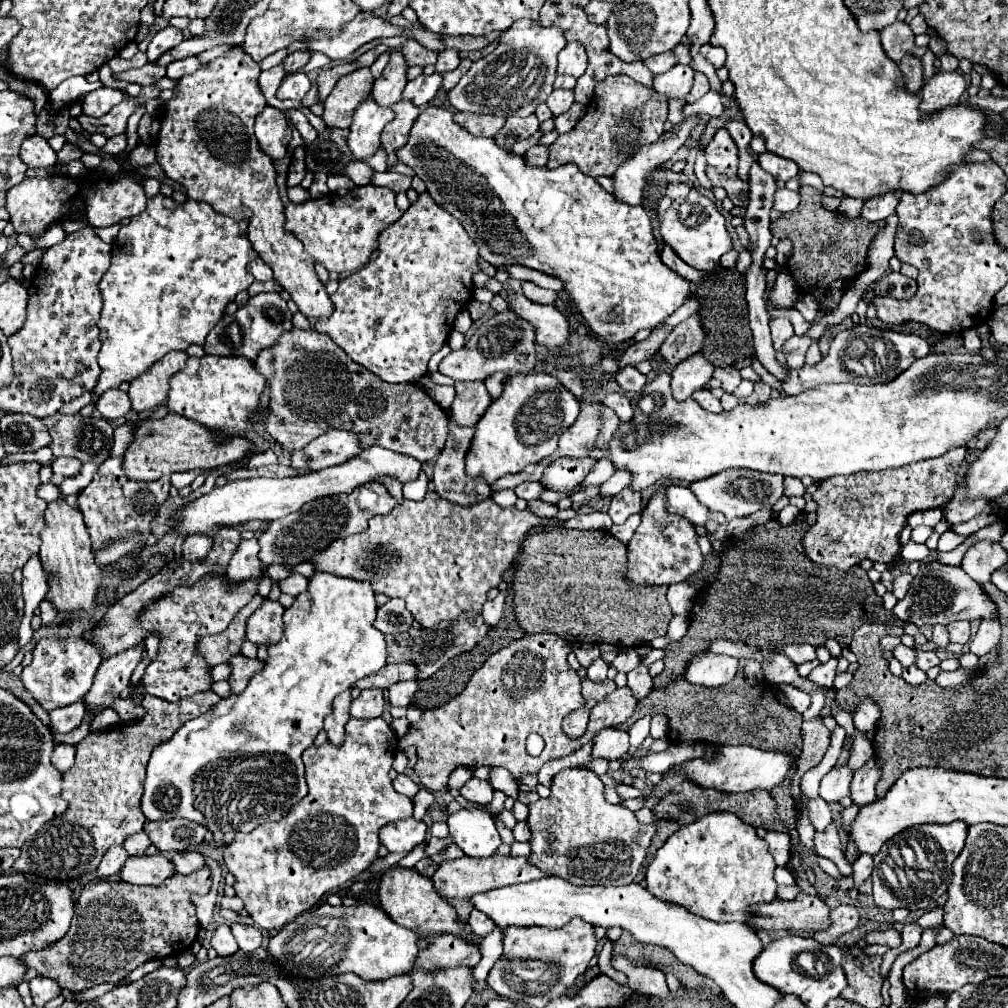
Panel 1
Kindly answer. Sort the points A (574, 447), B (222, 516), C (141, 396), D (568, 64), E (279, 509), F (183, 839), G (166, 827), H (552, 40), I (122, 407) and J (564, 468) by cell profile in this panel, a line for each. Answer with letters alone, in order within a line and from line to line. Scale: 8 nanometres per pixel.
A
B E
C
D
F G
H
I
J

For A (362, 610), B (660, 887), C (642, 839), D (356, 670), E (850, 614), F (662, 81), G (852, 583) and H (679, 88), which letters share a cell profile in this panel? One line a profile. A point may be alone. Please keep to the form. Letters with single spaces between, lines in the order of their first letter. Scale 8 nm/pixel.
A D
B
C
E G
F H

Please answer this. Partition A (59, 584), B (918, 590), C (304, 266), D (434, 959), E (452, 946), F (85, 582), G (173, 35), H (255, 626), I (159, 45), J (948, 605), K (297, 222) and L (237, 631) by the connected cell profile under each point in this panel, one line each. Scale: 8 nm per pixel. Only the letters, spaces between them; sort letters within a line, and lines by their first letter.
A F
B J
C
D E
G I
H
K
L

